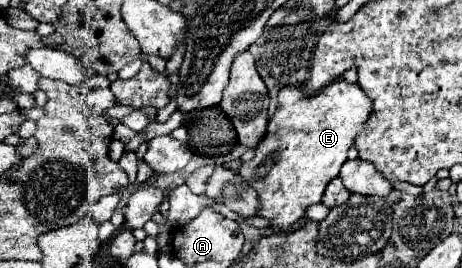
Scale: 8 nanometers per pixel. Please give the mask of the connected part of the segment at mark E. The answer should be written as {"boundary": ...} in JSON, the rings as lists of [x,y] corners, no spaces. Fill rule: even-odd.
{"boundary":[[[343,78],[331,82],[317,94],[305,94],[301,86],[287,86],[279,90],[277,94],[277,110],[269,118],[267,134],[255,148],[255,156],[249,162],[243,162],[239,168],[239,176],[247,180],[249,186],[253,186],[259,194],[261,208],[257,210],[259,218],[267,218],[271,222],[271,228],[287,230],[297,220],[305,218],[305,212],[309,206],[319,204],[321,196],[327,188],[327,184],[339,176],[339,168],[347,160],[347,150],[355,140],[355,134],[361,130],[361,124],[371,114],[371,100],[367,94],[355,86],[347,84]]]}

